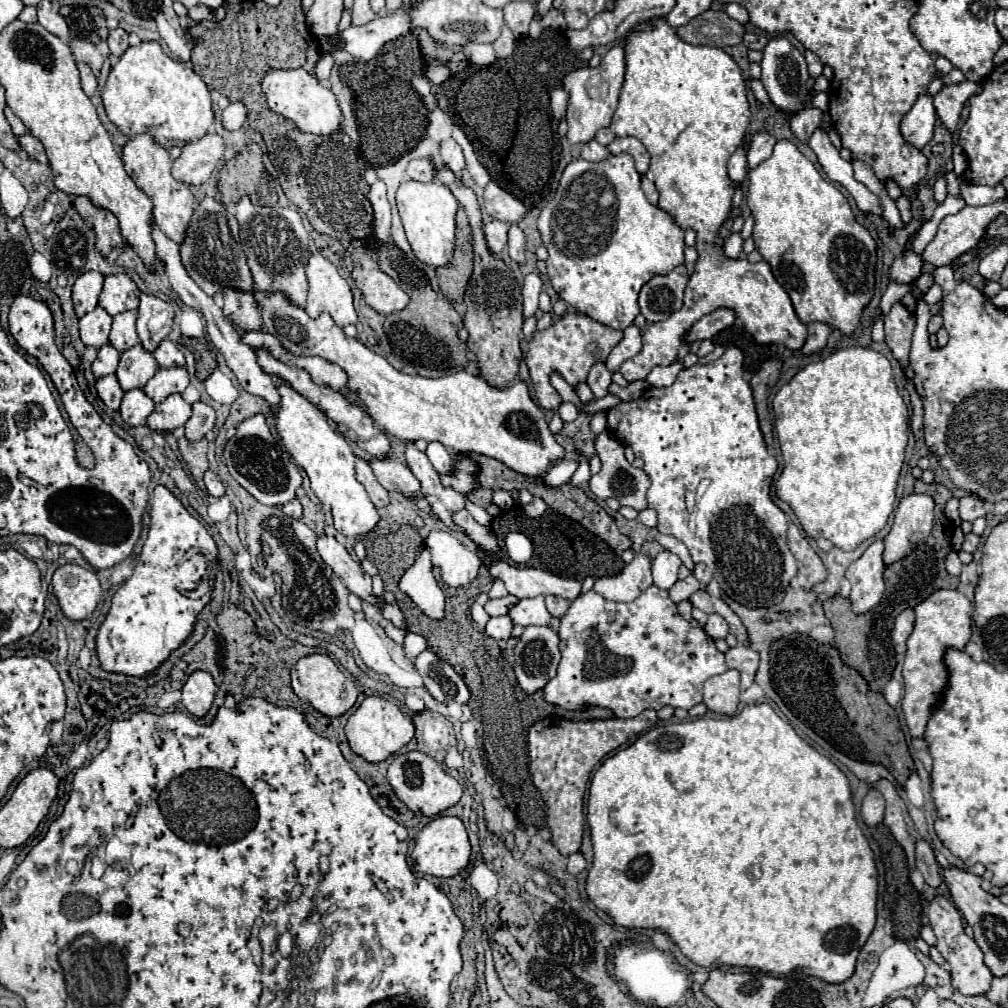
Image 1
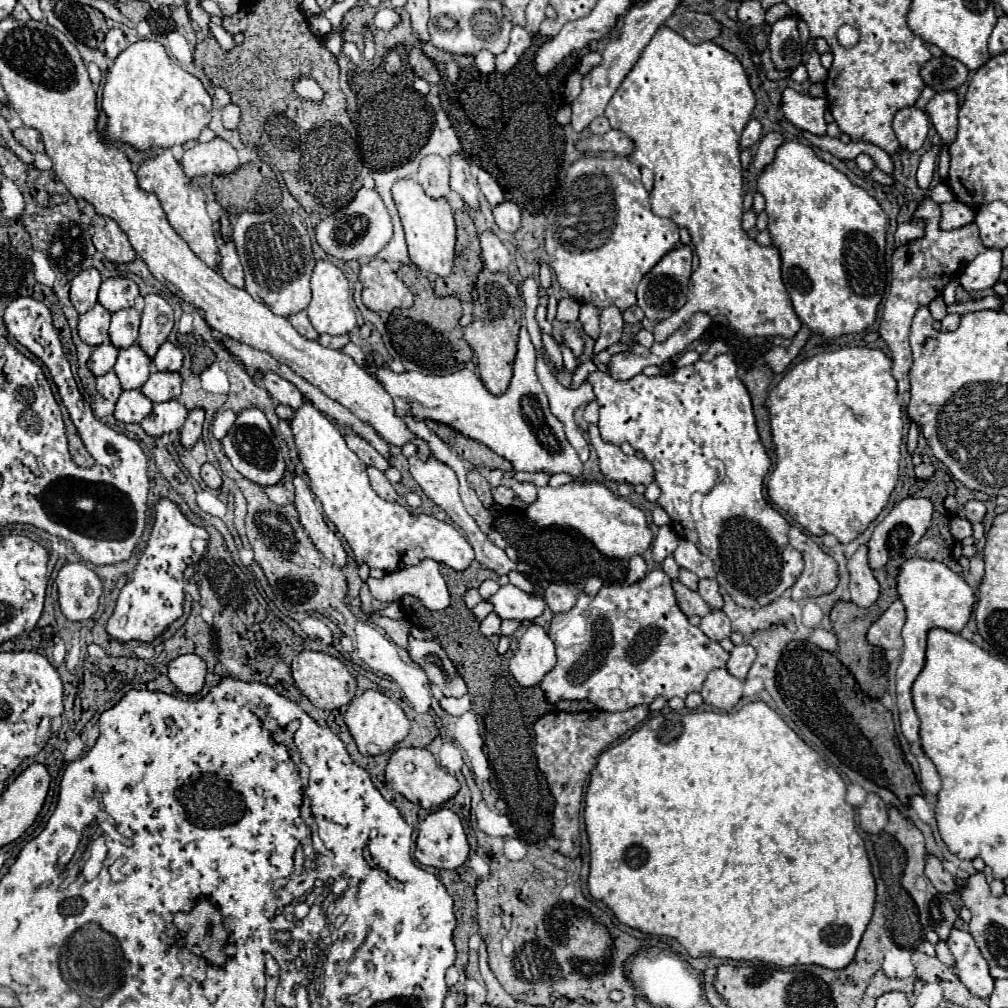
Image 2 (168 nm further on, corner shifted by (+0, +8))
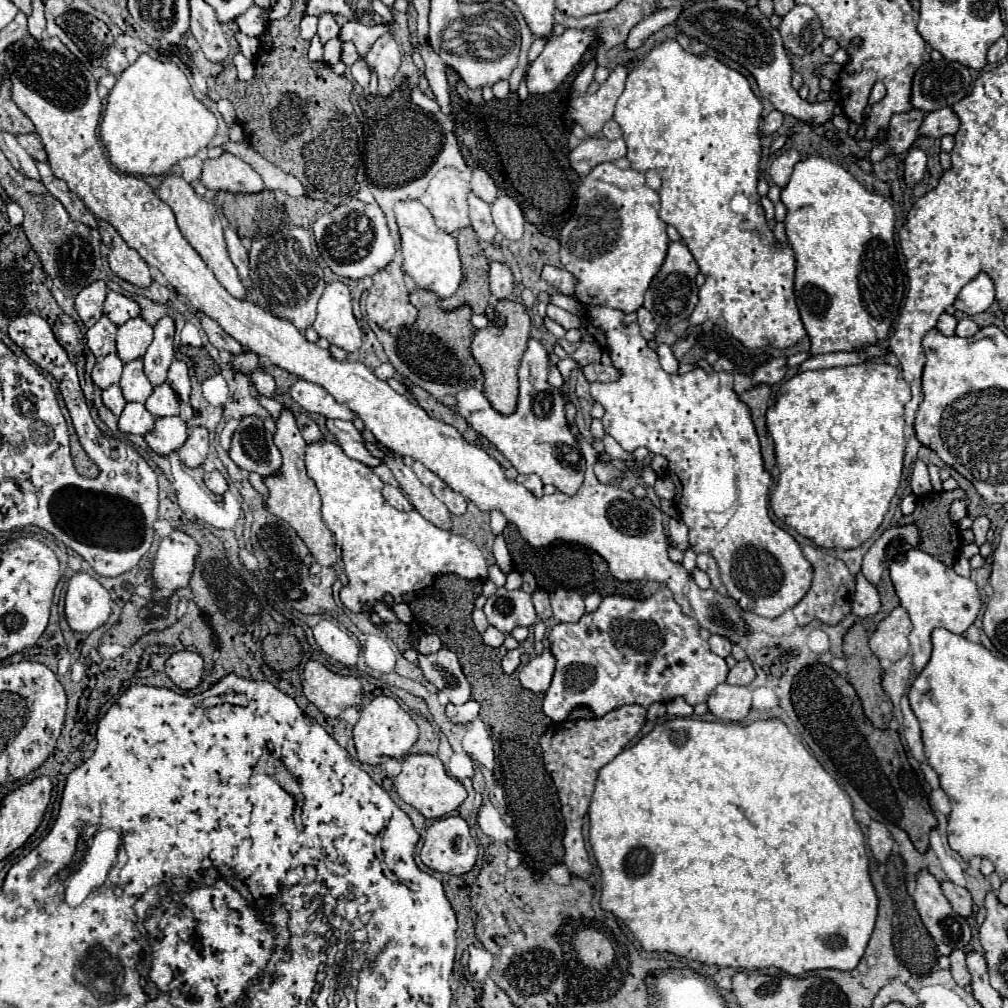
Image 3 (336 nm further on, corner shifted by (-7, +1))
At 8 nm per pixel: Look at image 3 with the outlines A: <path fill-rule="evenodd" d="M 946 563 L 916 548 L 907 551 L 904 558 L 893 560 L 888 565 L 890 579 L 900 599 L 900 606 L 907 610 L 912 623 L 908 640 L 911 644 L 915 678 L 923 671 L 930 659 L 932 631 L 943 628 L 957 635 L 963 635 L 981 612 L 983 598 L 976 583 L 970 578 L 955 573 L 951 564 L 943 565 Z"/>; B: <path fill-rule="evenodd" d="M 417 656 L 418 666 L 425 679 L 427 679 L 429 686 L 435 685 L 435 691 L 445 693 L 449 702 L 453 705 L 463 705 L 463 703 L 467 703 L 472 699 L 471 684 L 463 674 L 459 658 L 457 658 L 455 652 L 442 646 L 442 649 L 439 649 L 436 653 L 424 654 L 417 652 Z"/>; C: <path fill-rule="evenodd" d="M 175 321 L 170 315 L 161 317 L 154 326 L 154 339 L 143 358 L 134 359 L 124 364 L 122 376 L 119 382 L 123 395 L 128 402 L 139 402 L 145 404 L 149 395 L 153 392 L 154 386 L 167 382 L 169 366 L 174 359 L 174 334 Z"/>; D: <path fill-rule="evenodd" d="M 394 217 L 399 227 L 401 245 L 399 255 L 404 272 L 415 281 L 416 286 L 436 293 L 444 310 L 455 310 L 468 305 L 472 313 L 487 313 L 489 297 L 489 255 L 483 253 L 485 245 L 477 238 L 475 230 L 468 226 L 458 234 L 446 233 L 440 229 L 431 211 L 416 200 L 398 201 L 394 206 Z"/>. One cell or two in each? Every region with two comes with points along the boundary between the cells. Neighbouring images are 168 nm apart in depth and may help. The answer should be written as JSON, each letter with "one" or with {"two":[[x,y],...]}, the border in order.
{"A":"one","B":"one","C":{"two":[[142,358],[144,375],[154,385]]},"D":{"two":[[455,235],[462,278],[452,294],[439,300]]}}

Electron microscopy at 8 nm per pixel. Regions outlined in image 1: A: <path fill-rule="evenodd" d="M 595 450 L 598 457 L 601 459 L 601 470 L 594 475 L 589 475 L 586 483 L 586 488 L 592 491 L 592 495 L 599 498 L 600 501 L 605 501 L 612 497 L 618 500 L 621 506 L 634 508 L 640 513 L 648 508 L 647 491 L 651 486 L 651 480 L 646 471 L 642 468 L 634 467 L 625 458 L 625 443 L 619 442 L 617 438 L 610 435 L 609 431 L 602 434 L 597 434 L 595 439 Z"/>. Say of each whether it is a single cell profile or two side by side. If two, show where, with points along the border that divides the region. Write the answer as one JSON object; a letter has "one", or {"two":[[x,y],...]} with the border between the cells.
{"A":"one"}

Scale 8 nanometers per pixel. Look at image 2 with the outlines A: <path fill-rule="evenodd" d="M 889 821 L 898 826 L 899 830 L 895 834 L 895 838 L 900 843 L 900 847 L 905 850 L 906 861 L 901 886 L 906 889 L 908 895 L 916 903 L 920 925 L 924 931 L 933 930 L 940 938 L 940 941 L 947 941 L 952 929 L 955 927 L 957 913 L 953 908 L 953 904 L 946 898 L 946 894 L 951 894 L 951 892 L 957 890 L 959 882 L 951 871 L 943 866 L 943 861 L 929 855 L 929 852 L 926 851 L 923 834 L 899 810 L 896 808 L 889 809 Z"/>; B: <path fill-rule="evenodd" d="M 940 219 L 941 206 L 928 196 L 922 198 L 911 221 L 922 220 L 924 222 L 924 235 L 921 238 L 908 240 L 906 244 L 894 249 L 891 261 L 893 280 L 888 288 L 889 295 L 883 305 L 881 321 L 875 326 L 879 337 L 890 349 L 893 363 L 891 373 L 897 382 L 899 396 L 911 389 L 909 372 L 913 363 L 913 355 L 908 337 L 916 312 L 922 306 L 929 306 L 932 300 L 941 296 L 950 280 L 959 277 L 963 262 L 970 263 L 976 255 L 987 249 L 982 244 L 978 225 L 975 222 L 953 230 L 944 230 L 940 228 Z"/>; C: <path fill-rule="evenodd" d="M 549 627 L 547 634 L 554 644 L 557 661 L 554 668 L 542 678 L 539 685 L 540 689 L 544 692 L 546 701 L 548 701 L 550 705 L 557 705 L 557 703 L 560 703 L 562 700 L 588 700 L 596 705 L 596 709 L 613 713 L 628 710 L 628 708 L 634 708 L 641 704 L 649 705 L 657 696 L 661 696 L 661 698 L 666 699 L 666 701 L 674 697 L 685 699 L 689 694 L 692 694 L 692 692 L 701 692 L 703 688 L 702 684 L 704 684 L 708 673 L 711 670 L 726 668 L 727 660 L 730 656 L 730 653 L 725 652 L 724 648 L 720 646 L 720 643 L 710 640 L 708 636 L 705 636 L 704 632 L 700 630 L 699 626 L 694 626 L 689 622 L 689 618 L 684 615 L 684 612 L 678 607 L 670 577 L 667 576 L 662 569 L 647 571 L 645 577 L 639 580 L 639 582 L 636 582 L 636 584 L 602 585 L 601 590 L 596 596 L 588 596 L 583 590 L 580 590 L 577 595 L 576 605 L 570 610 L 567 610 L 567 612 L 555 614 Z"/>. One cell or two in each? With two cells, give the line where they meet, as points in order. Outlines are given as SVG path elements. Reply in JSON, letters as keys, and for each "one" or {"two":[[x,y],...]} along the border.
{"A":{"two":[[929,855],[925,859],[924,874],[945,895]]},"B":"one","C":"one"}

